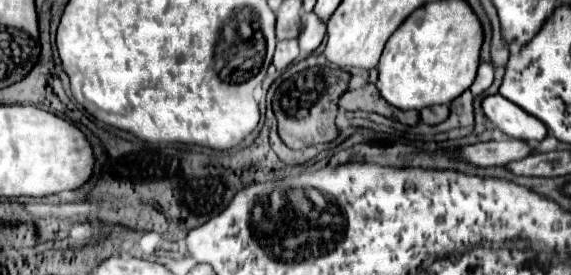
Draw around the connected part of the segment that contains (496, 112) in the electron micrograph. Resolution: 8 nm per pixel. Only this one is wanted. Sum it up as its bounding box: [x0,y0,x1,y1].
[483,94,549,142]

